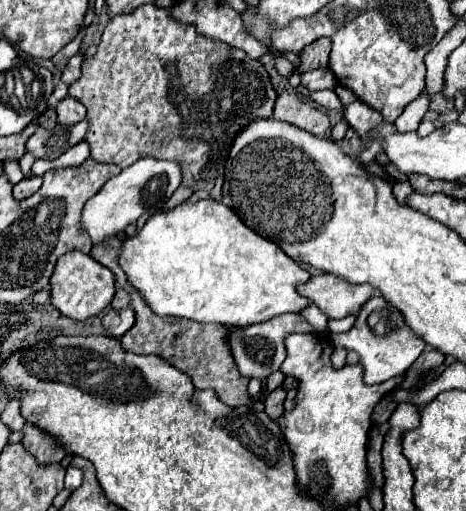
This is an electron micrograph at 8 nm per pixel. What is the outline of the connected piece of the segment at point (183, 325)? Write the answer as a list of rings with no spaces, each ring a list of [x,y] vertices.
[[[135,291],[129,293],[137,321],[121,339],[125,351],[139,355],[149,355],[149,353],[159,355],[169,365],[187,373],[197,389],[213,389],[219,395],[219,399],[229,407],[239,407],[239,405],[249,407],[253,403],[247,393],[249,377],[243,377],[237,371],[233,353],[227,343],[231,327],[225,327],[221,323],[197,323],[181,317],[159,317],[147,307],[147,303],[139,295],[135,295]]]

